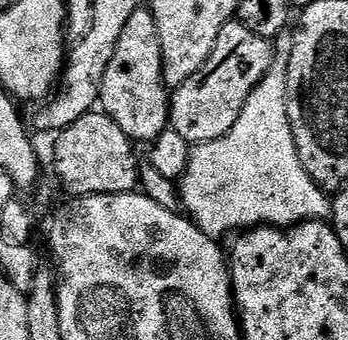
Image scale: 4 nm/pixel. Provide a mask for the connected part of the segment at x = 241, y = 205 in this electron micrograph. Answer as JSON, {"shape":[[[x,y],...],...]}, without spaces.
{"shape":[[[291,28],[283,30],[274,38],[269,68],[257,88],[253,88],[249,100],[245,100],[245,108],[237,116],[237,124],[233,124],[225,136],[212,142],[200,142],[191,151],[187,171],[183,173],[178,187],[179,197],[183,199],[186,217],[197,228],[201,228],[205,236],[223,240],[226,234],[246,232],[256,226],[286,228],[299,222],[322,222],[331,218],[332,199],[328,191],[321,189],[305,172],[301,156],[297,156],[297,144],[289,124],[287,77],[289,56],[293,56],[294,43],[295,31]]]}

